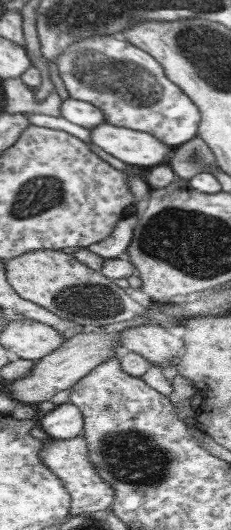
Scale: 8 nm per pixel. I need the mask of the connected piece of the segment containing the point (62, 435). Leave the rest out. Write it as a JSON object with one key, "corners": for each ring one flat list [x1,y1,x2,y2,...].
{"corners":[[72,402,54,407,54,409,40,417,40,426,49,437,60,441,73,440,83,436,85,431,85,417,82,410]]}

